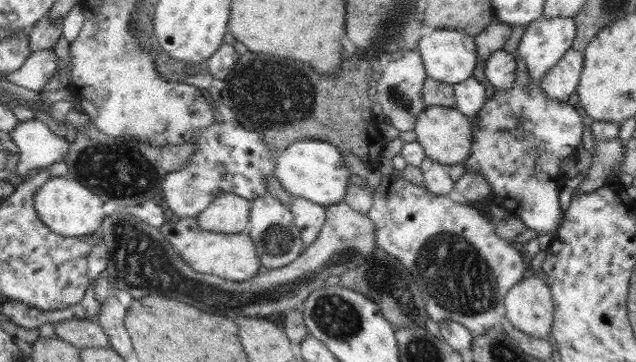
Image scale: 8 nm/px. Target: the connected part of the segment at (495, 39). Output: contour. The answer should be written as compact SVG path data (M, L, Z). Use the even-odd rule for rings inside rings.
M495 19L492 24L489 24L478 35L474 36L478 59L472 77L483 84L487 99L492 99L497 89L485 76L485 62L493 52L504 48L511 34L513 34L513 26L503 24Z

